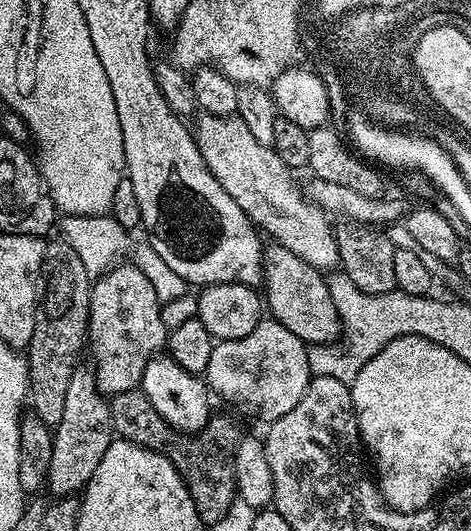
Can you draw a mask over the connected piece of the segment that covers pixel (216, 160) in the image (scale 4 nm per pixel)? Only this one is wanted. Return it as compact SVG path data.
M204 112L202 116L203 118L199 121L199 130L196 128L193 133L201 155L209 171L217 179L217 183L221 183L221 187L225 187L225 191L233 195L237 207L245 211L251 224L265 233L267 230L271 239L280 245L289 247L293 255L301 255L301 259L305 259L305 263L309 263L313 268L320 271L334 270L339 265L339 242L333 229L331 233L331 225L327 222L328 214L308 200L302 190L299 191L294 179L291 178L294 177L292 170L288 169L287 164L275 154L274 148L261 143L257 135L253 135L253 131L243 121L242 116L217 117L208 112Z

